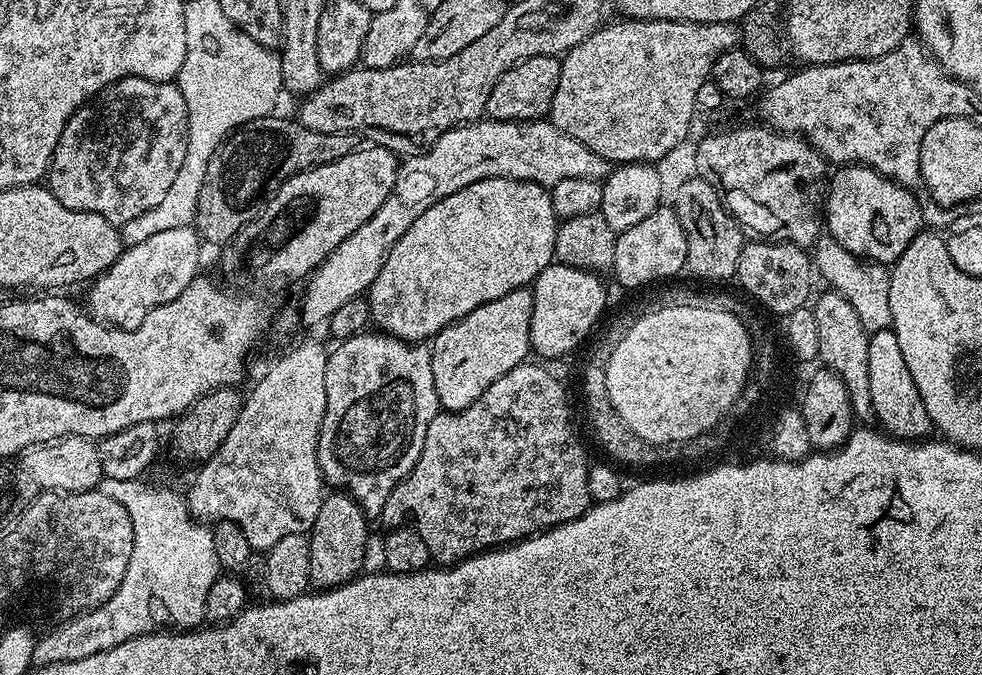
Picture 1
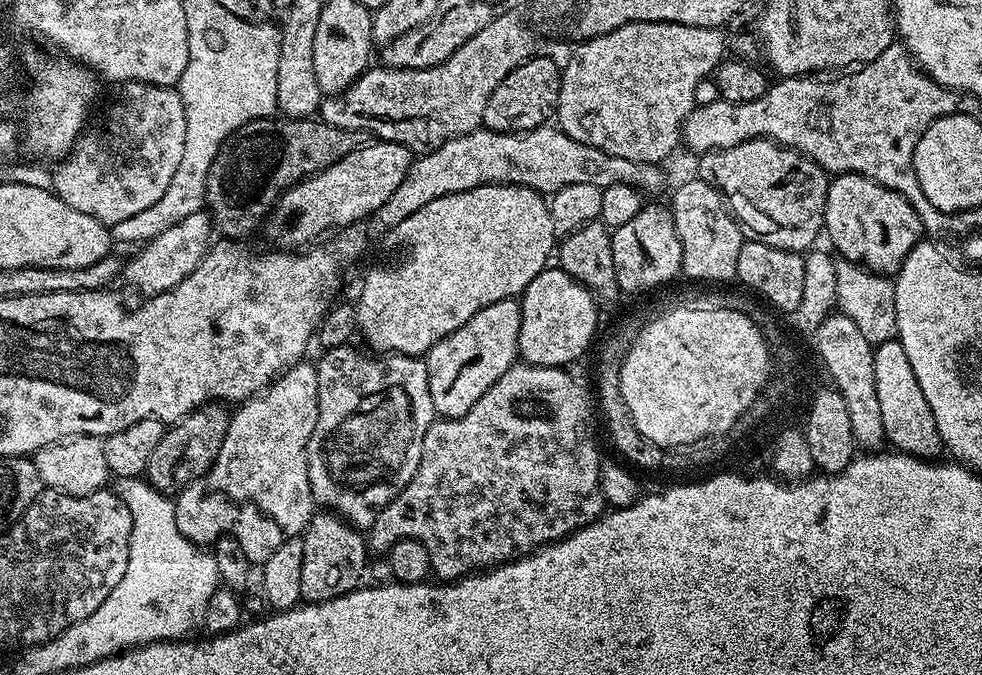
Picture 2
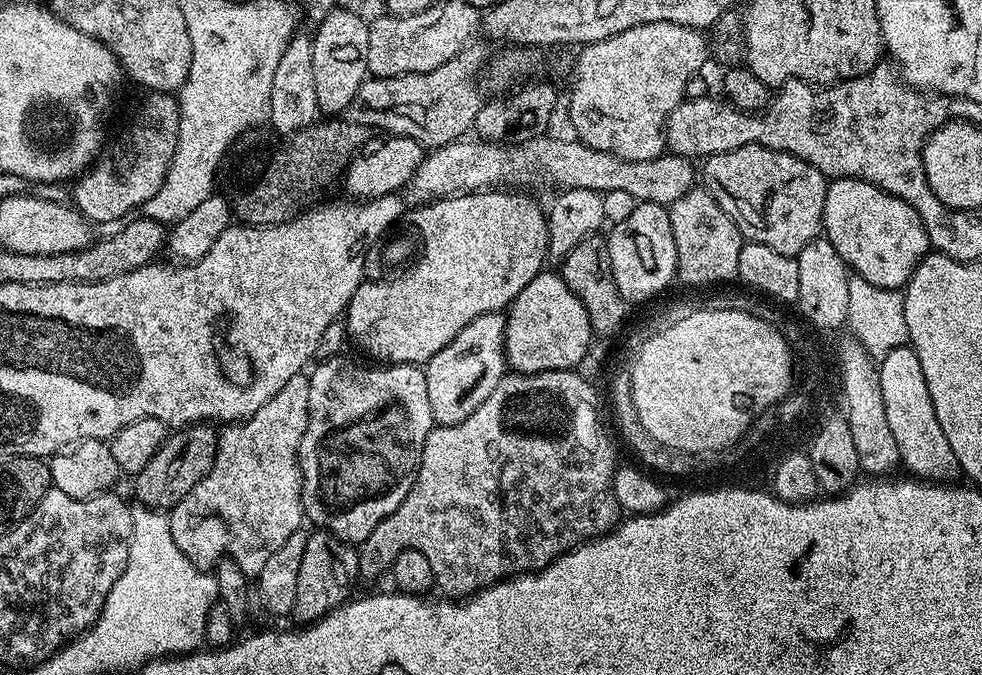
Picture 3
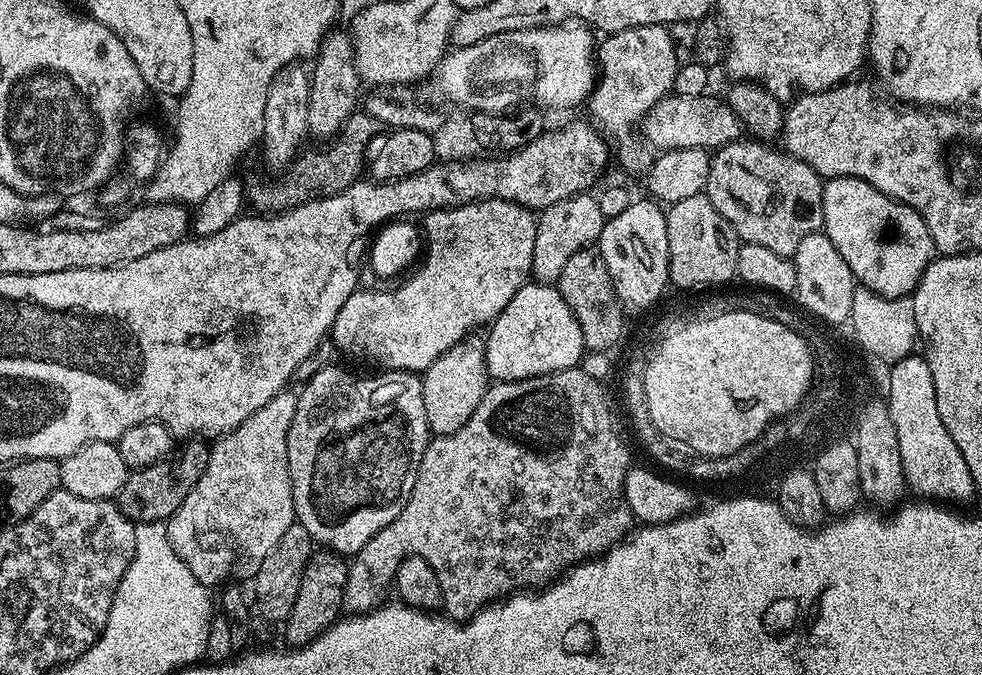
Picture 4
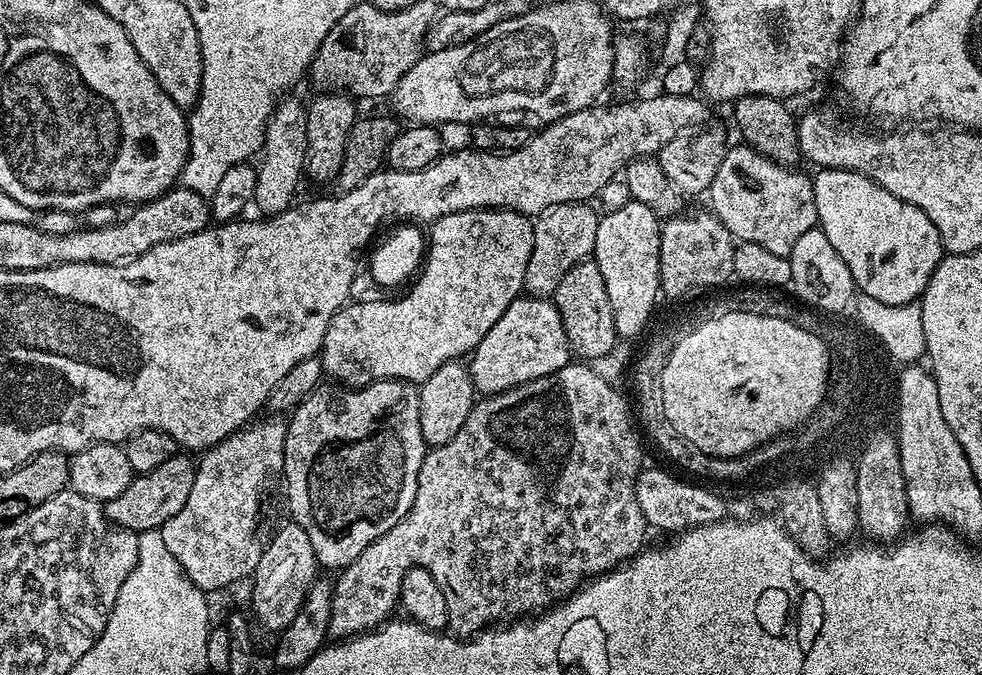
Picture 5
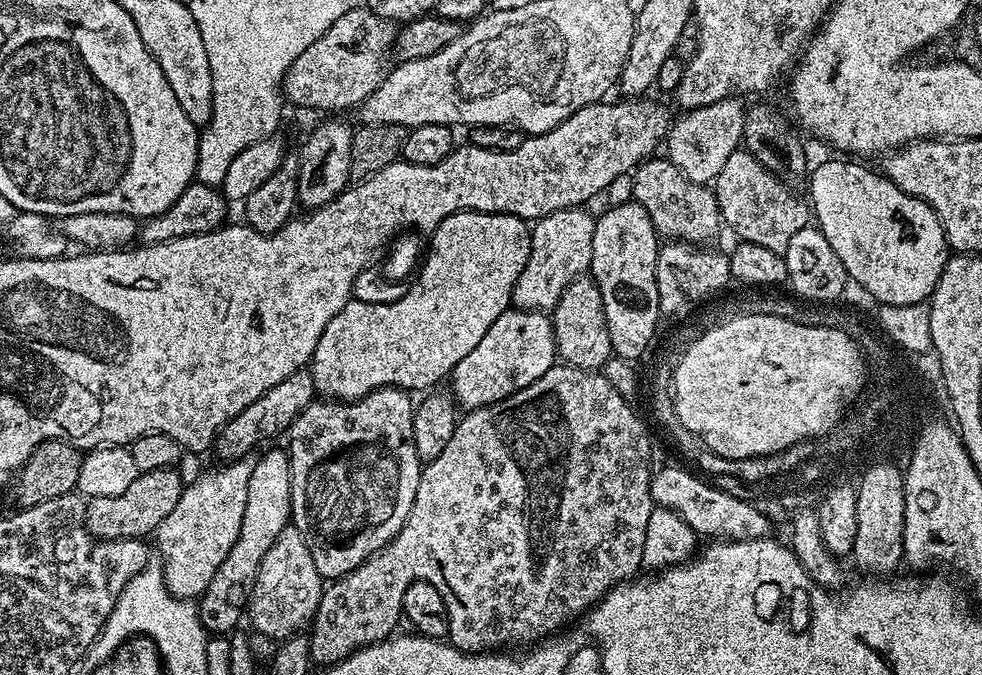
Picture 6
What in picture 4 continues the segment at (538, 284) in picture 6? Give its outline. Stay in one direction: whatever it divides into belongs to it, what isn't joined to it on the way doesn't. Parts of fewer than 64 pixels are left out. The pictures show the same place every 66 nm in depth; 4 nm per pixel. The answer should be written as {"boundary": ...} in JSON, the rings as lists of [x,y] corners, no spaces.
{"boundary":[[[592,194],[562,198],[562,202],[546,206],[536,216],[532,276],[540,282],[555,282],[566,267],[570,254],[578,254],[578,250],[595,245],[599,241],[605,219],[599,199]]]}

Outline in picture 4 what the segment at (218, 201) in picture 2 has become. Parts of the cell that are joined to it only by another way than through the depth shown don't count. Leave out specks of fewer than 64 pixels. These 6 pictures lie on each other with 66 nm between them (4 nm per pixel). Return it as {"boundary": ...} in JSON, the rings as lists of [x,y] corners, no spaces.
{"boundary":[[[363,110],[353,112],[351,118],[341,126],[331,140],[323,146],[316,146],[320,148],[305,147],[296,159],[277,175],[280,176],[277,180],[264,180],[261,184],[252,185],[249,183],[246,188],[247,203],[253,204],[256,207],[253,209],[257,213],[275,214],[290,210],[294,206],[302,206],[311,200],[342,194],[342,190],[346,190],[361,179],[360,171],[363,168],[365,171],[366,157],[381,132],[382,125],[378,118]]]}

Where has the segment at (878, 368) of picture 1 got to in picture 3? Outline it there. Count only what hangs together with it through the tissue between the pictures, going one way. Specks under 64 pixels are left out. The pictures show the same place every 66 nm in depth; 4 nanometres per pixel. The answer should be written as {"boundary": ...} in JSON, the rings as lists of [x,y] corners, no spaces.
{"boundary":[[[911,346],[895,348],[883,356],[878,364],[882,382],[882,402],[886,402],[886,418],[898,442],[900,464],[908,467],[913,477],[925,482],[952,482],[960,472],[958,458],[942,434],[938,414],[934,414],[934,402],[930,402],[930,389],[926,387],[926,374],[922,374],[922,362]]]}

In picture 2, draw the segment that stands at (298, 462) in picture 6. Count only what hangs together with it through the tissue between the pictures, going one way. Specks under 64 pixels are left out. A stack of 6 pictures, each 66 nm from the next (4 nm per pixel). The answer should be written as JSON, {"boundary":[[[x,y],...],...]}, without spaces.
{"boundary":[[[356,346],[329,348],[323,353],[321,360],[315,361],[318,374],[318,422],[314,426],[314,434],[310,434],[308,443],[308,473],[310,474],[310,490],[313,501],[321,509],[335,512],[348,521],[357,530],[371,528],[374,518],[382,514],[382,510],[400,493],[414,478],[414,470],[418,470],[418,462],[422,458],[422,438],[426,438],[426,430],[430,430],[436,416],[434,402],[430,402],[430,382],[428,381],[428,365],[419,356],[398,356],[395,354],[369,354],[359,352]]]}

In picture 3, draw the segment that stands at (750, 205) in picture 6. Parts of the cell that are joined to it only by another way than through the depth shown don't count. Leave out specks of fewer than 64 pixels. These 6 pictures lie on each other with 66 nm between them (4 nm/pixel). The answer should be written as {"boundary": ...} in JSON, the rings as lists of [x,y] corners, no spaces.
{"boundary":[[[751,144],[738,150],[714,154],[707,157],[703,164],[703,187],[707,188],[708,193],[716,199],[718,206],[722,206],[726,214],[730,214],[745,241],[770,246],[770,250],[778,250],[778,254],[795,257],[802,250],[802,246],[806,246],[821,235],[824,226],[826,190],[830,180],[810,162],[792,156],[788,152],[770,150],[761,144]]]}

